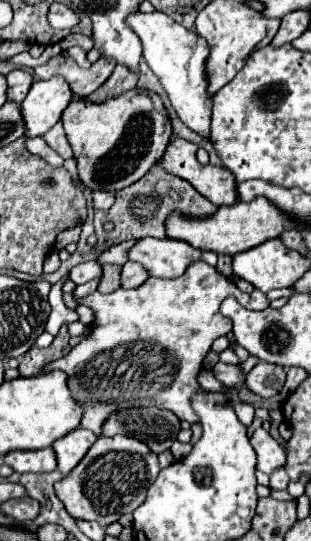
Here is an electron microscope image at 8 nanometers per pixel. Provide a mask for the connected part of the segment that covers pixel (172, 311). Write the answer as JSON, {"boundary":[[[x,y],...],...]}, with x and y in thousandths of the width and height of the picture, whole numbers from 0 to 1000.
{"boundary":[[[646,481],[556,518],[473,514],[428,536],[383,532],[357,543],[299,540],[273,551],[241,551],[251,564],[286,566],[305,577],[293,617],[215,658],[158,669],[138,688],[203,684],[215,691],[228,732],[254,739],[267,754],[260,787],[312,806],[325,806],[325,791],[363,762],[434,750],[550,758],[576,776],[621,784],[640,773],[621,762],[608,736],[646,721],[633,706],[646,669],[678,636],[749,606],[749,599],[704,577],[704,566],[730,547],[756,547],[801,573],[852,573],[865,566],[865,555],[839,536],[820,532],[807,543],[788,543]]]}

